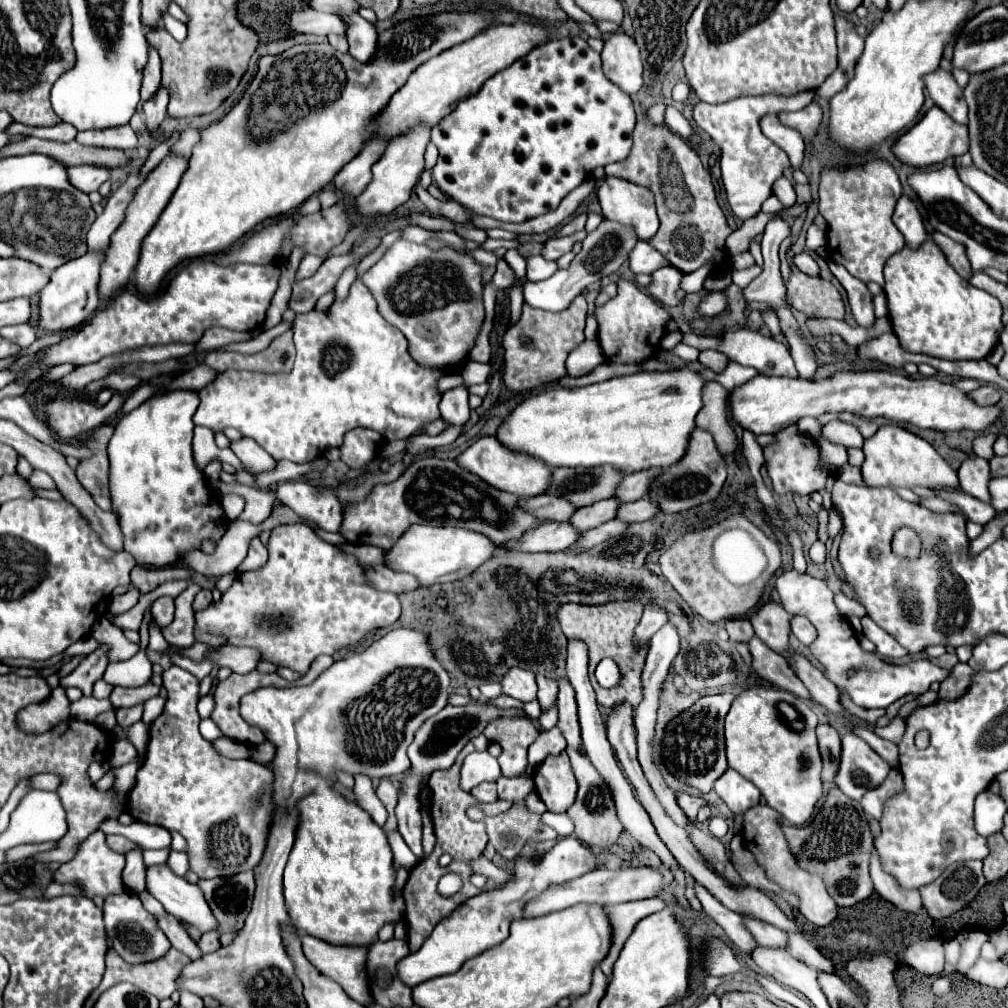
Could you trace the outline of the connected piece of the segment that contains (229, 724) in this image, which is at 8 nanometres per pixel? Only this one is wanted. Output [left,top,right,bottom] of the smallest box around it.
[212,670,294,746]

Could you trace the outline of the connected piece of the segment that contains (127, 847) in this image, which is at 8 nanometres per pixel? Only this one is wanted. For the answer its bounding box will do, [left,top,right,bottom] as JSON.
[106,836,140,854]

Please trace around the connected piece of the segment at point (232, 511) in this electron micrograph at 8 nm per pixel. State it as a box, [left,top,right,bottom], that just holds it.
[221,494,245,519]

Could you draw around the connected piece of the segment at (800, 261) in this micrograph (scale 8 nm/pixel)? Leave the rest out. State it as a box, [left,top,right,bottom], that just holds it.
[794,252,818,276]

